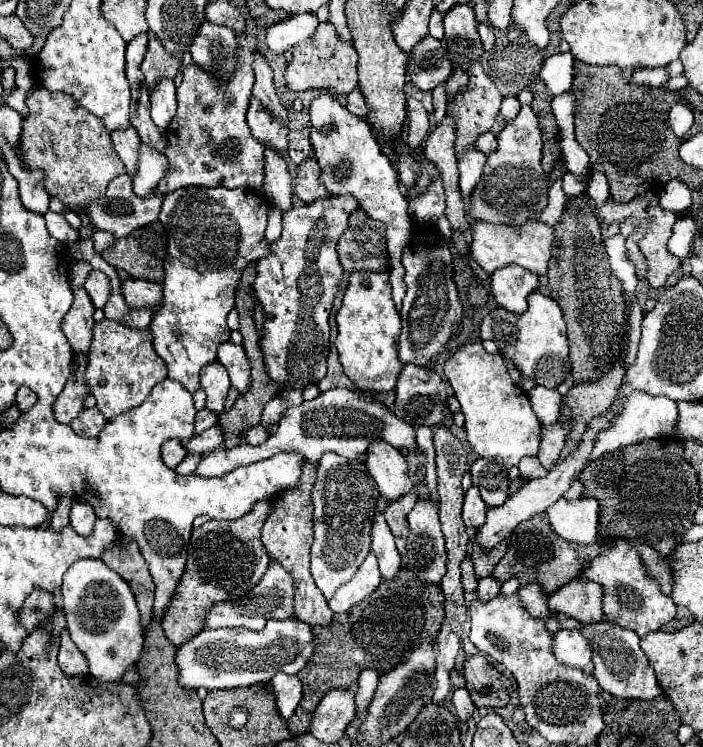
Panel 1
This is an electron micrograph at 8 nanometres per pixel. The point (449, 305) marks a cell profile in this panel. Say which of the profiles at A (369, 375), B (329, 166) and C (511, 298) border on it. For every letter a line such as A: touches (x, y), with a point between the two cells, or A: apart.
A: touches (398, 340)
B: touches (403, 278)
C: apart

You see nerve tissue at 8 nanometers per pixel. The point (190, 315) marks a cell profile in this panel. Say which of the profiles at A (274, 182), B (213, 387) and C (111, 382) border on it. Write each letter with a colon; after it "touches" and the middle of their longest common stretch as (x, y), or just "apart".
A: touches (268, 201)
B: touches (203, 367)
C: touches (156, 352)

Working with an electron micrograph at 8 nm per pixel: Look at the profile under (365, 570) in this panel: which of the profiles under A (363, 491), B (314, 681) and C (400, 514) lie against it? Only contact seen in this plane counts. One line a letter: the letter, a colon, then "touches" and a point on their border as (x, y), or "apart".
A: touches (351, 578)
B: touches (361, 600)
C: apart

